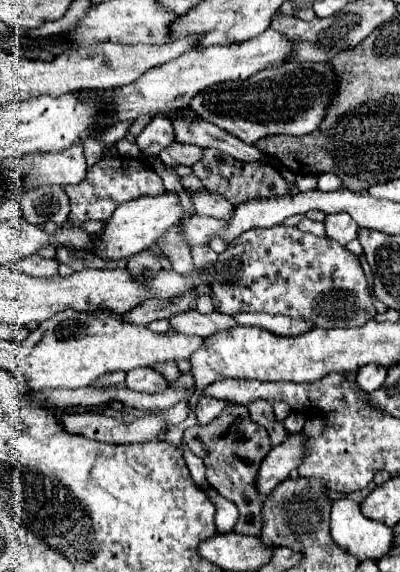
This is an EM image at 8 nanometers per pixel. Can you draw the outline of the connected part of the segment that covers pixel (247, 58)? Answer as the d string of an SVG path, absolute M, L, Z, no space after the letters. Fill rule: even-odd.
M267 28L261 36L255 36L253 40L241 42L241 44L229 44L229 46L207 46L207 48L195 48L179 56L177 60L171 60L169 64L161 68L151 68L137 80L137 84L129 84L125 88L117 88L109 92L105 100L113 104L113 112L117 120L133 120L143 114L159 114L169 110L183 110L189 106L189 102L197 96L197 92L217 86L221 82L231 80L247 80L255 76L257 72L287 62L293 52L293 40L289 40L285 34Z

